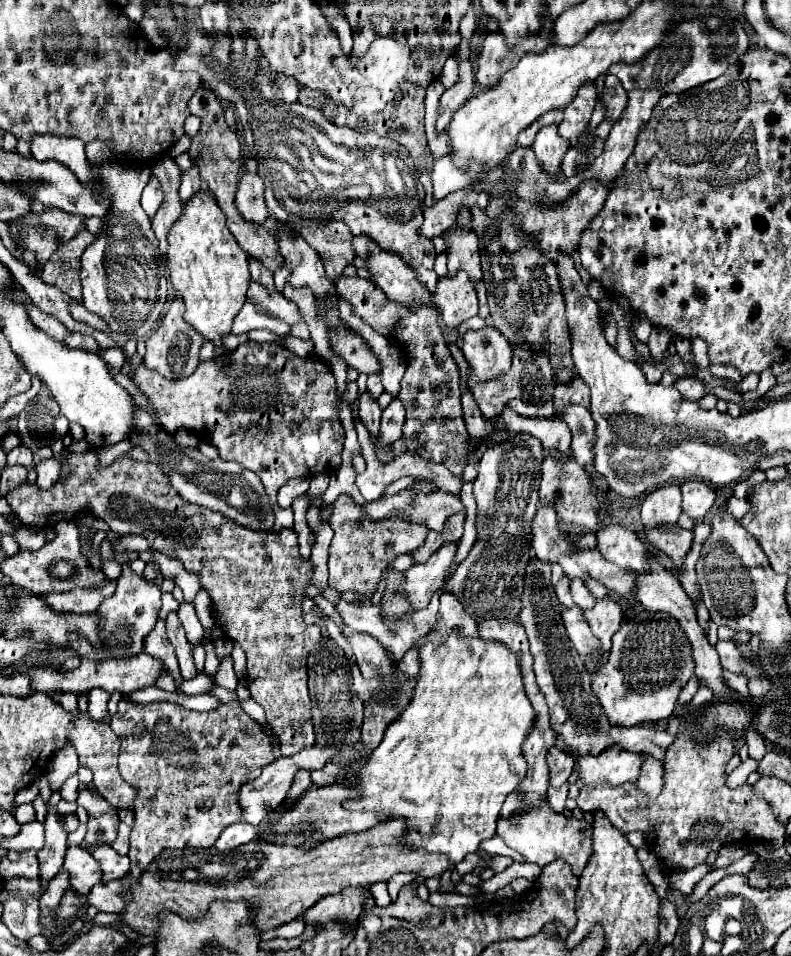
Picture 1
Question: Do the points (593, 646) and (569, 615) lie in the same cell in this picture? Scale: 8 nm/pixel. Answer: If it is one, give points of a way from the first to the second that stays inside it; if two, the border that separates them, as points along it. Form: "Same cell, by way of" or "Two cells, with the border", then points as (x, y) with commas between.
Same cell, by way of (578, 633)

